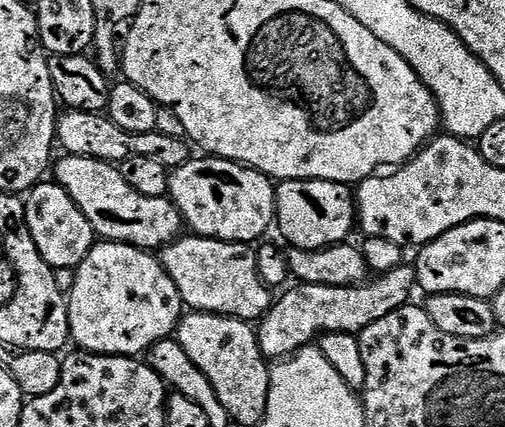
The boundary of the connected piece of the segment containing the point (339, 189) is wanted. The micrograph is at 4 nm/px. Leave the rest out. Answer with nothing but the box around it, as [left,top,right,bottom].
[275,180,358,252]

